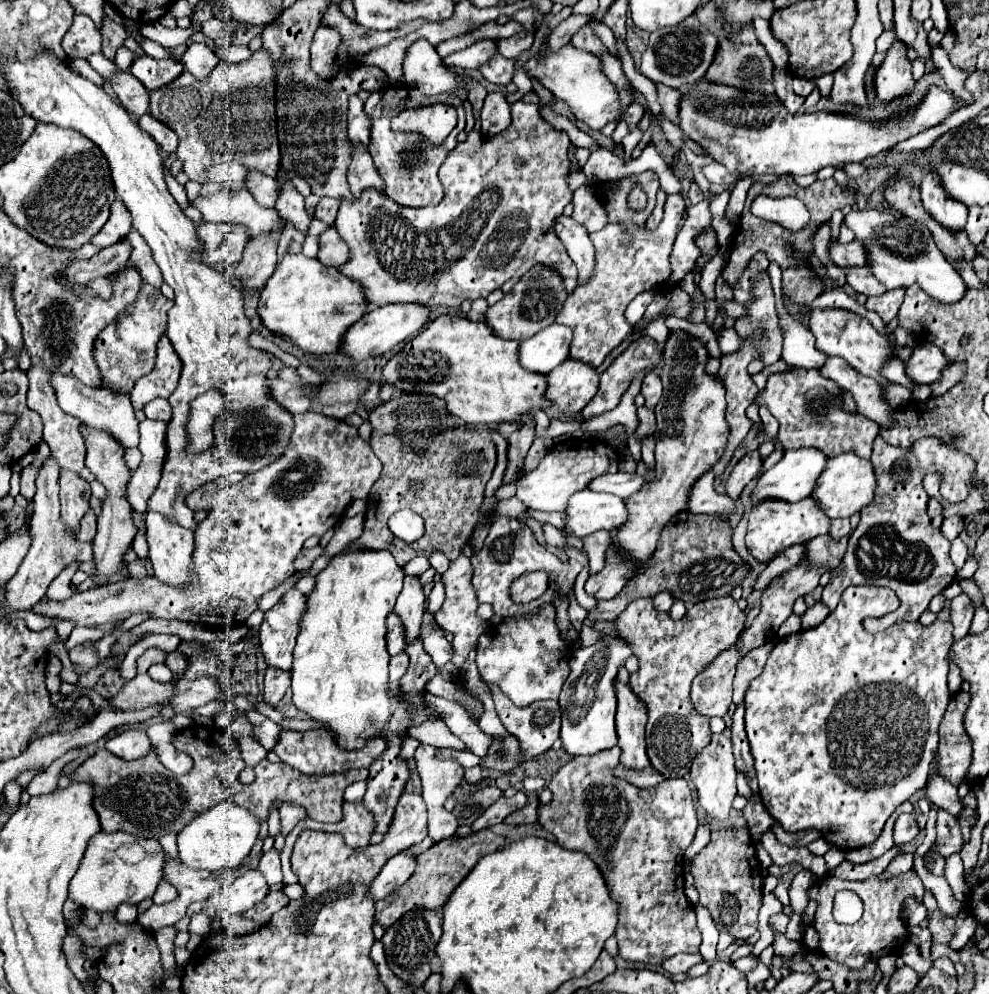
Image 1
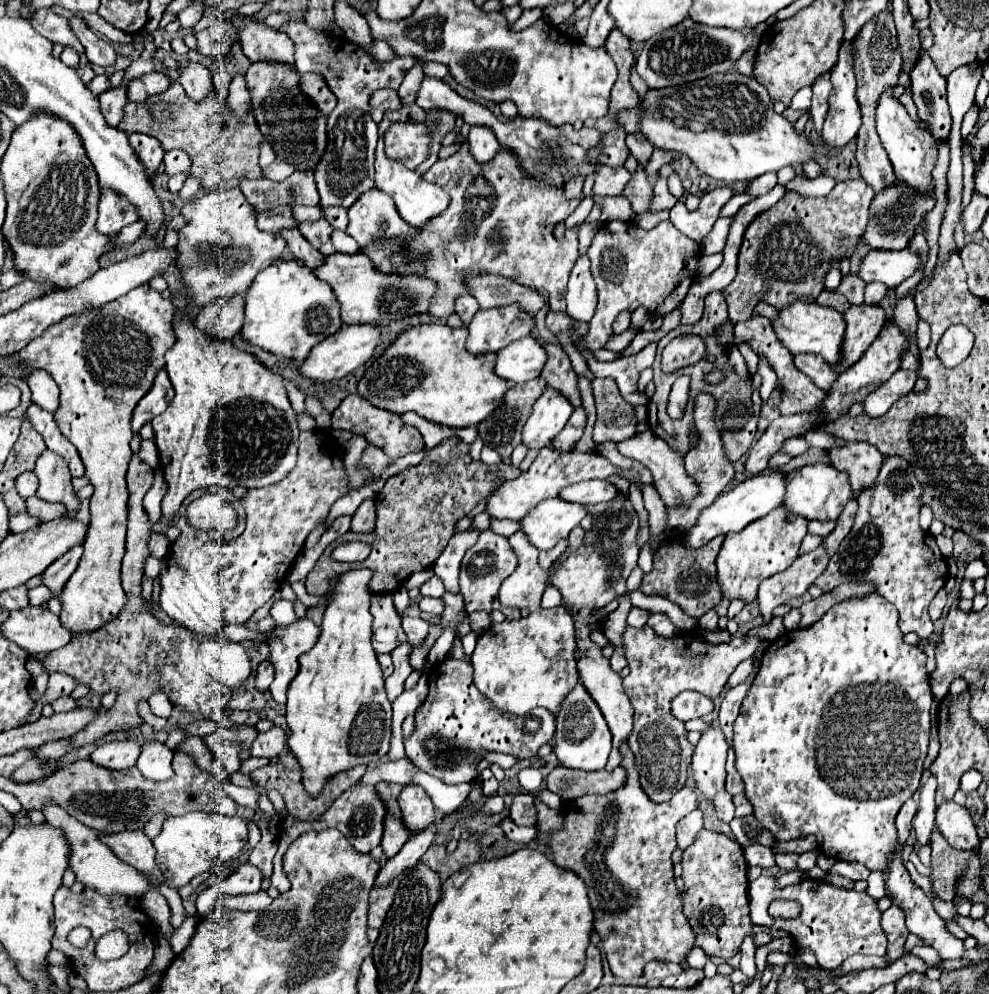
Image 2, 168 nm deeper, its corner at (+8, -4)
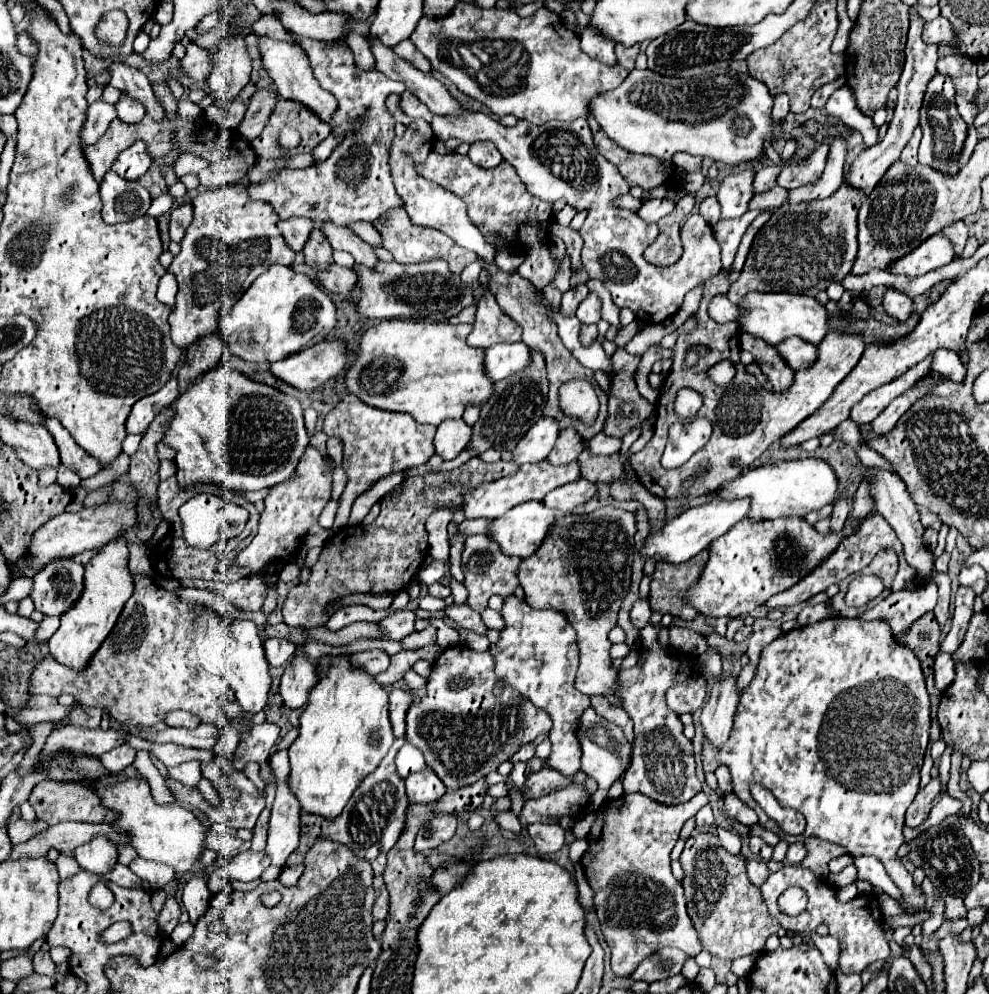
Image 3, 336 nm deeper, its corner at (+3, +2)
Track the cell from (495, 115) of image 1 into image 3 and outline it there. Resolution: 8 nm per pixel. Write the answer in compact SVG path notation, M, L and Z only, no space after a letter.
M477 141L475 145L471 145L469 149L469 159L477 165L477 167L483 167L483 169L493 169L497 167L503 157L501 153L495 149L495 145L487 143L487 141Z

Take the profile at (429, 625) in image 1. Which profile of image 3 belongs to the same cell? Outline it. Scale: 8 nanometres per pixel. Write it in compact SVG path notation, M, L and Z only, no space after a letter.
M401 609L393 615L387 615L385 619L379 621L379 629L383 631L381 639L401 641L405 635L413 631L413 623L415 623L415 613L409 609Z

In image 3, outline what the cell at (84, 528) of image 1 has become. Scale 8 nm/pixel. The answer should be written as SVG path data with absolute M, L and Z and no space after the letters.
M71 559L49 563L41 573L33 577L33 591L29 593L29 597L35 605L35 611L41 611L45 617L61 617L63 613L67 613L83 593L83 573L85 567Z

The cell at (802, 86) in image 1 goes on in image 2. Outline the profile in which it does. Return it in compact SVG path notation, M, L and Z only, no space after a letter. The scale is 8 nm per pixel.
M802 87L802 89L792 97L790 109L796 109L796 111L806 111L806 109L810 109L810 97L812 97L810 87Z

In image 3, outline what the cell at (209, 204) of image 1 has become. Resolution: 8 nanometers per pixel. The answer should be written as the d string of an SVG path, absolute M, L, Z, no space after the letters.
M243 183L203 191L191 205L193 221L181 241L181 253L167 269L179 285L177 305L169 317L171 339L183 351L215 331L219 309L239 301L261 273L275 263L291 265L295 259L277 227L277 213L271 205L251 201Z

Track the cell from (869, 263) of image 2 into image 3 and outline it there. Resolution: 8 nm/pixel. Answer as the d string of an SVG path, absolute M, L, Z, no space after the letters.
M937 233L935 237L923 241L923 245L915 249L915 253L909 253L907 257L903 257L903 261L897 261L889 271L895 275L919 277L937 267L949 265L953 259L955 259L953 243L943 233Z

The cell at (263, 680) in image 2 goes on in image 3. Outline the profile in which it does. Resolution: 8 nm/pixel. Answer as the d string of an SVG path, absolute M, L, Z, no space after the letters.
M267 637L263 647L265 647L267 661L273 667L285 665L293 657L293 653L295 653L295 643L291 639L287 639L287 637Z

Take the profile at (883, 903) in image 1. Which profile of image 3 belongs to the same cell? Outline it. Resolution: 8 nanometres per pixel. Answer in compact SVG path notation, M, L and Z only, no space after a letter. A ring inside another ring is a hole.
M787 865L783 867L781 871L777 873L771 873L769 879L761 885L761 893L763 893L763 899L765 899L765 905L769 907L771 915L779 919L781 927L785 931L797 931L797 933L813 933L815 927L819 923L825 923L829 927L829 933L833 937L837 937L841 943L845 943L845 949L841 951L841 959L839 959L839 967L843 973L861 973L863 969L867 969L871 963L875 961L885 961L891 953L889 943L885 939L885 931L883 931L883 925L881 925L881 915L879 911L871 913L871 909L875 907L877 909L877 899L875 897L863 897L865 899L865 907L857 907L855 905L855 899L851 899L849 903L839 903L835 901L835 889L825 885L825 881L819 881L815 879L815 873L811 869L805 869L801 865ZM791 885L797 885L801 889L807 891L807 897L809 897L809 903L807 903L807 909L797 915L797 917L791 917L791 919L783 919L779 913L779 905L777 905L777 899L779 895L791 887Z

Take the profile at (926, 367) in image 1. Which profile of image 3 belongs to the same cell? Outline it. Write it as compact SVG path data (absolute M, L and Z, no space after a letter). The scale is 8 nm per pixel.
M929 355L927 359L923 359L923 363L915 365L913 369L905 371L901 377L897 377L895 381L887 383L887 385L881 385L877 387L875 391L871 391L869 395L865 395L853 409L851 409L851 419L857 423L857 425L863 425L863 423L871 423L899 393L907 391L909 387L913 387L919 379L923 379L925 375L931 373L931 361L933 357Z

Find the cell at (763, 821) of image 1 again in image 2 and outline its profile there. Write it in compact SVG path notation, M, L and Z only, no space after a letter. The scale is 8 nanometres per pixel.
M754 815L734 817L734 819L730 821L730 827L732 827L732 833L734 833L736 841L738 841L742 847L750 847L750 845L754 845L754 843L772 847L772 843L774 843L774 837L758 823L758 819L756 819Z

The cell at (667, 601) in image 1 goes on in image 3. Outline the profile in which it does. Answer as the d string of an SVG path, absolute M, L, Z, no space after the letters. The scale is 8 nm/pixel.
M645 576L642 578L640 584L640 597L635 601L633 609L631 609L631 623L635 629L643 629L649 619L651 619L651 609L649 609L649 587L647 584L650 584L651 576Z

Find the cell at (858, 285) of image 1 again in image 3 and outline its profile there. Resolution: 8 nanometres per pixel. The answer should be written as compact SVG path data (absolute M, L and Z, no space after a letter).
M889 289L885 293L885 299L883 299L883 309L885 309L887 315L891 315L891 317L895 317L895 319L899 319L903 323L913 313L913 301L905 293Z

